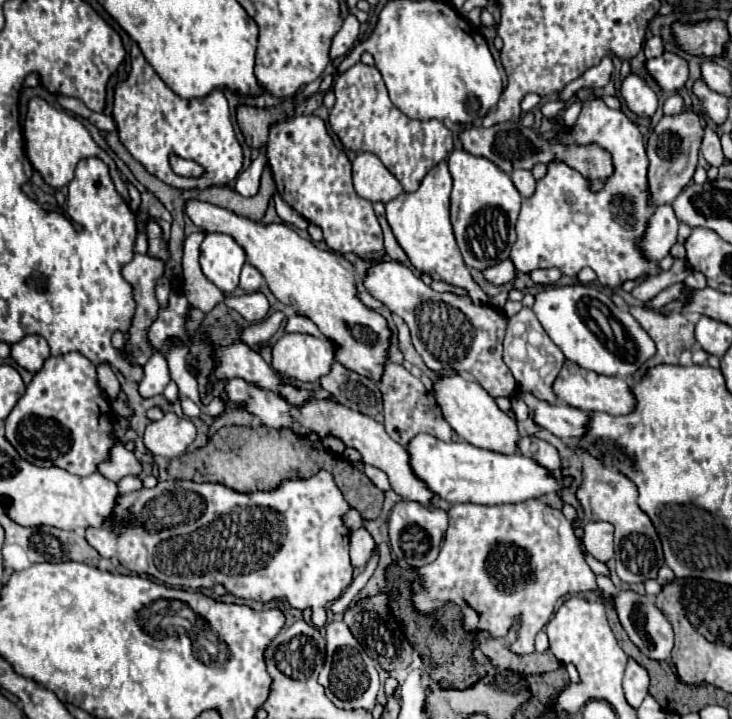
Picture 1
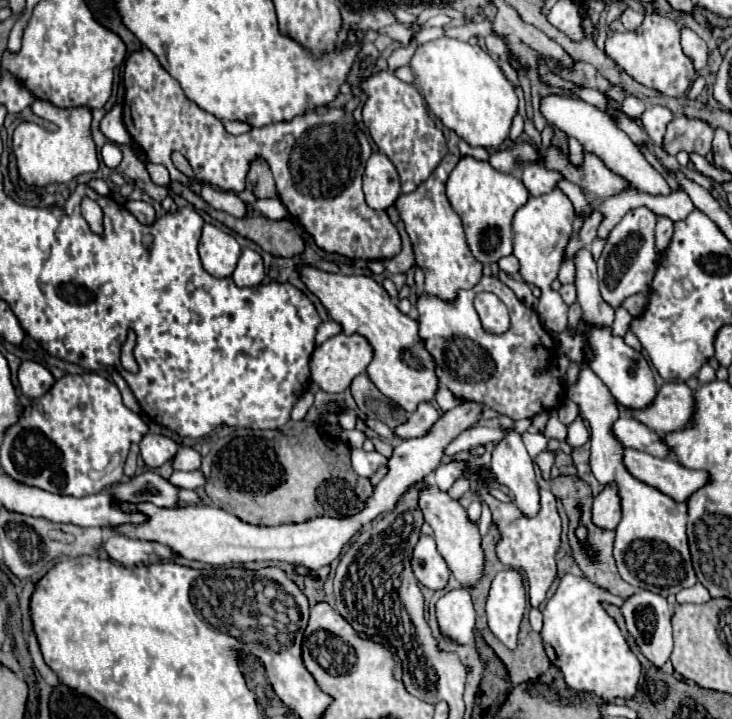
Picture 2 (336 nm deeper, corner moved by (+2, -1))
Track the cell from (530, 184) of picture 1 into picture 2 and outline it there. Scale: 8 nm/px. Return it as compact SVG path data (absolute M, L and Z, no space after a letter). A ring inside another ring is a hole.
M530 164L522 170L522 182L528 188L528 192L532 196L542 196L552 192L560 180L564 180L564 176L558 170L550 170L544 168L542 164Z

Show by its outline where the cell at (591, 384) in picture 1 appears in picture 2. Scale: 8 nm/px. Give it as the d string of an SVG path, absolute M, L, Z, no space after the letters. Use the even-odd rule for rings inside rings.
M670 382L660 388L652 406L636 412L620 406L620 412L642 420L648 428L660 430L662 434L684 430L690 426L694 416L694 390L684 382Z

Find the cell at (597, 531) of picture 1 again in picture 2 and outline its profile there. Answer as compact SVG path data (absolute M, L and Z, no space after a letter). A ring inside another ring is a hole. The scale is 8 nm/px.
M614 482L606 484L604 490L594 498L594 508L592 508L592 520L600 528L614 530L620 522L620 494L618 486Z

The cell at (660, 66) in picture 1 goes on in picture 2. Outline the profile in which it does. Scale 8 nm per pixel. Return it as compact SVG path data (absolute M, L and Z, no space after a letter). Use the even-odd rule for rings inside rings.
M660 14L644 16L642 24L634 32L608 34L606 44L604 44L604 52L622 70L626 70L626 74L632 76L636 82L644 84L646 88L658 90L666 96L676 96L676 98L686 96L692 80L696 78L696 70L692 66L692 60L682 52L682 46L680 46L678 24L666 16L660 16Z

